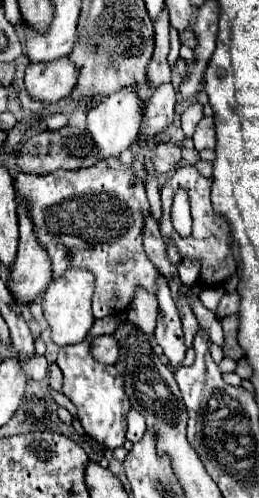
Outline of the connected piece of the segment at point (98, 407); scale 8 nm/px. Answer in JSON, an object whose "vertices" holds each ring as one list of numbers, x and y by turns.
{"vertices":[[85,339,85,343,59,349,57,365,63,371,63,393,77,407,77,415,79,415,85,435,95,439,97,443,101,443,107,449,115,449,125,443,125,433,127,433,125,417,131,409,131,403,123,391,121,373,117,373,117,369,113,365,97,363,89,355,89,345,91,345,91,341]]}

